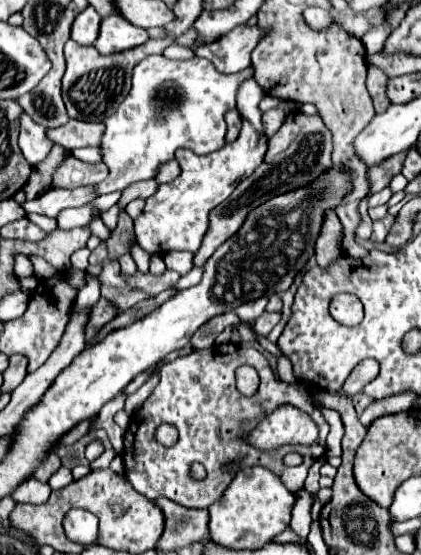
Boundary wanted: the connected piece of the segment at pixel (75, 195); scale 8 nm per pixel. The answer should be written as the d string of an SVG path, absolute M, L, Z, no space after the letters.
M85 185L77 189L49 189L33 201L25 201L23 209L27 213L41 213L47 217L57 217L61 209L81 207L81 205L91 203L91 199L97 199L97 195L93 193L95 191L93 187L95 185Z

